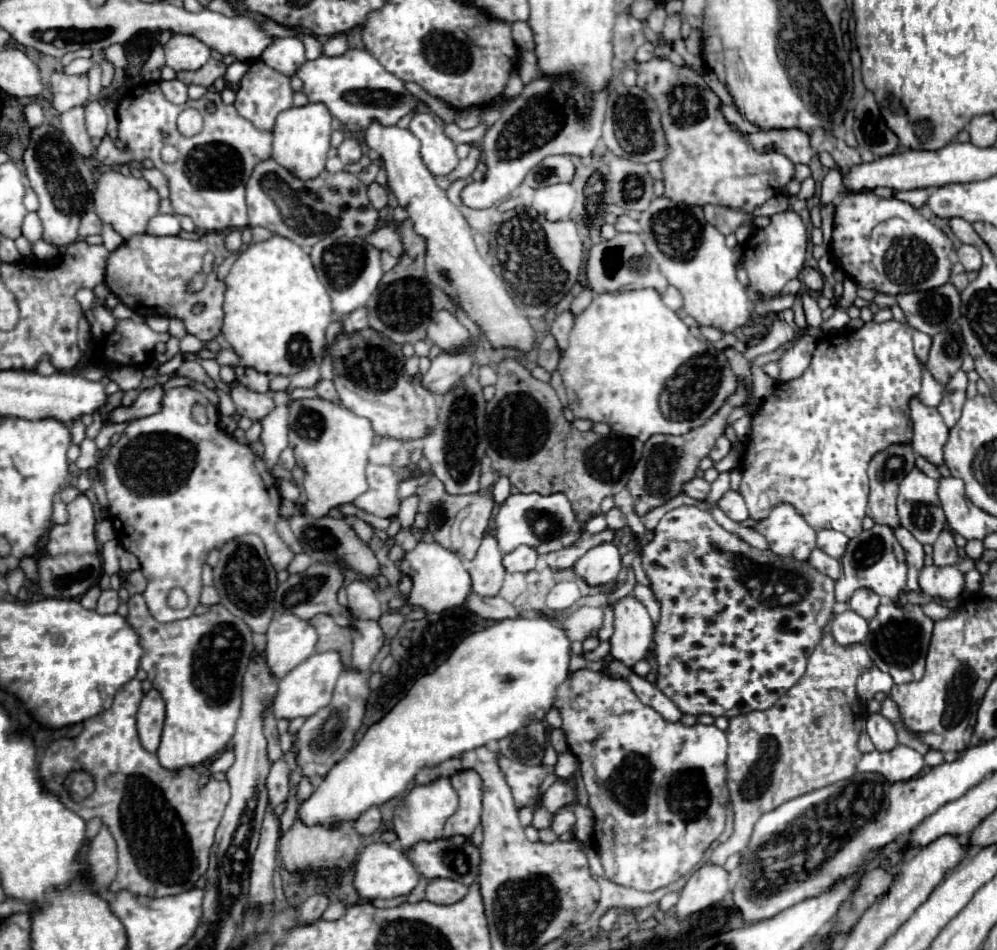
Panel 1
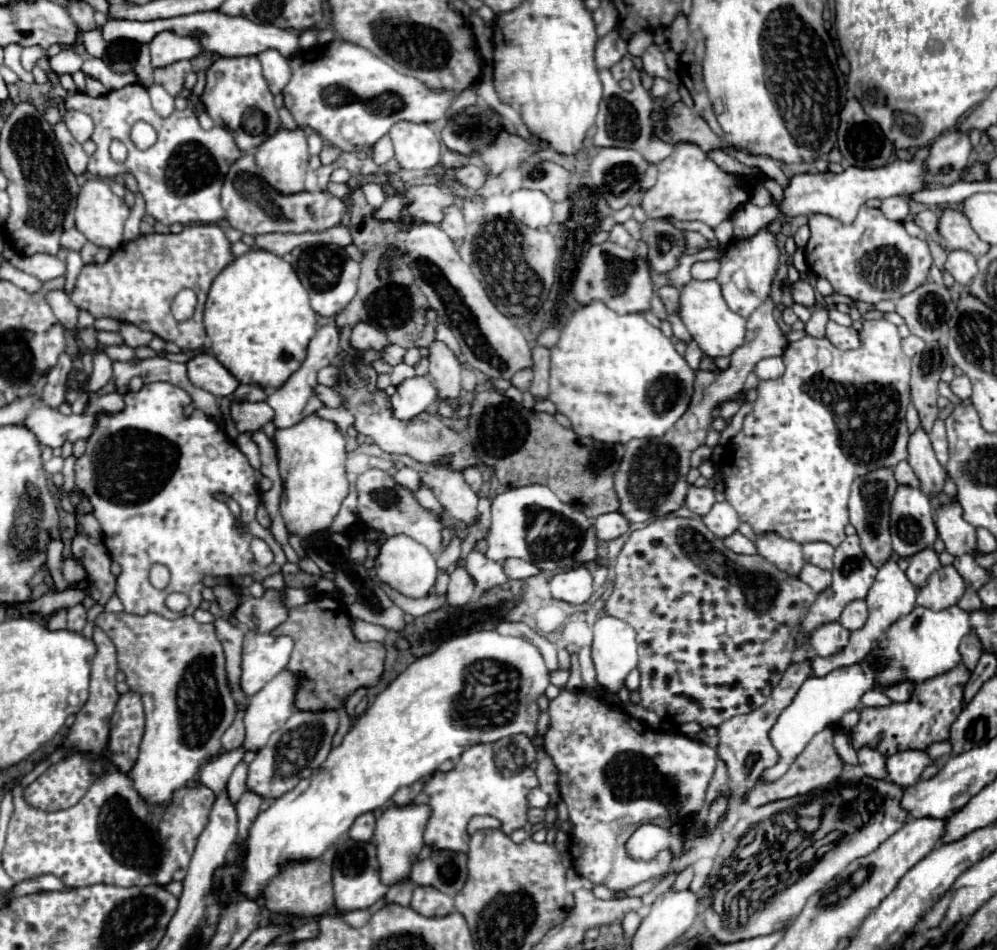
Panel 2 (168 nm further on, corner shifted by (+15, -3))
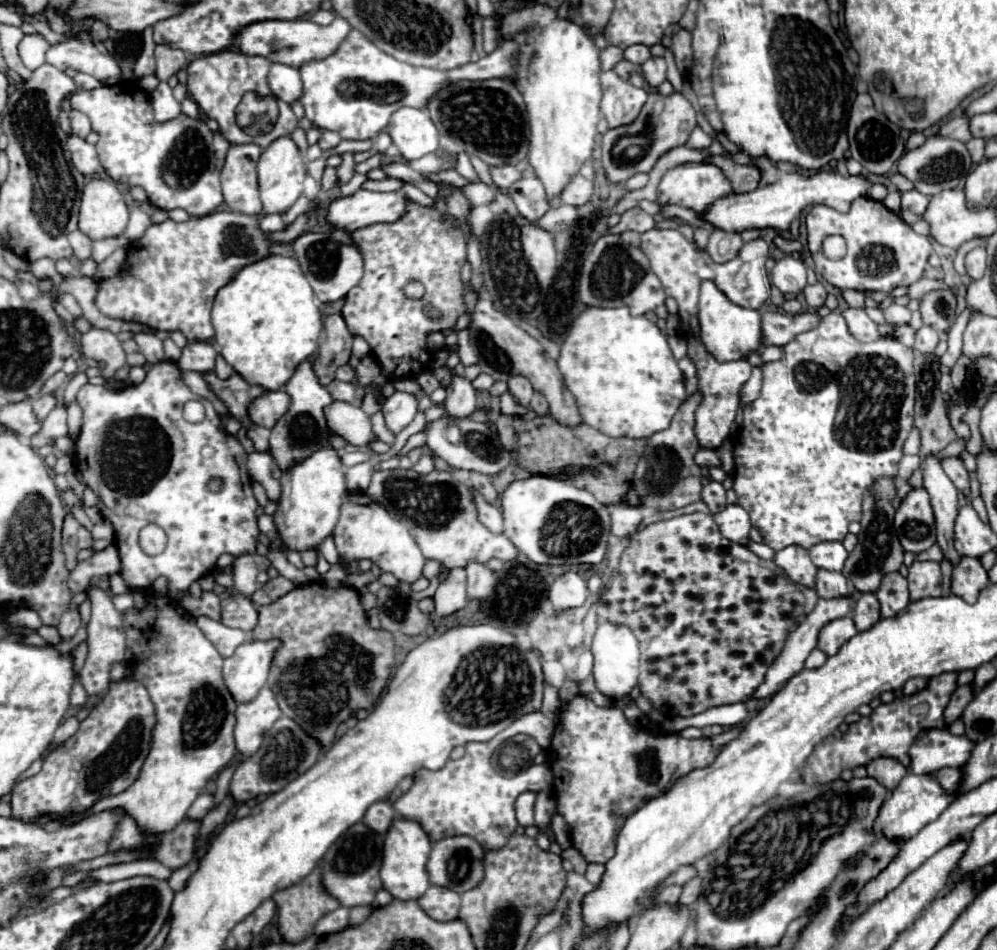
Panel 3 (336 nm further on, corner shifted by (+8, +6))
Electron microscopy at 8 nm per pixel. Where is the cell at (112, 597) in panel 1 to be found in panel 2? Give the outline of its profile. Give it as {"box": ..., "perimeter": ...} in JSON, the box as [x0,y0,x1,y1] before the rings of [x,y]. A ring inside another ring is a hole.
{"box":[68,603,86,631],"perimeter":[[[78,603],[68,609],[68,629],[82,631],[84,625],[86,625],[86,607],[82,603]]]}

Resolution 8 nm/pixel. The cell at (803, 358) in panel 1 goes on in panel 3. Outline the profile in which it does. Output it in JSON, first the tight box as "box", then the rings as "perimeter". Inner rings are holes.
{"box":[759,346,783,362],"perimeter":[[[765,346],[759,354],[761,354],[763,362],[773,362],[773,360],[779,360],[783,356],[783,348],[781,346]]]}

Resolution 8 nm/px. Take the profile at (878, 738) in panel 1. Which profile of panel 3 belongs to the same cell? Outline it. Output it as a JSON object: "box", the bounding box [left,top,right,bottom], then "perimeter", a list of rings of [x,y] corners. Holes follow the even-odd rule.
{"box":[867,758,907,792],"perimeter":[[[877,758],[867,766],[867,774],[877,782],[883,782],[887,792],[893,792],[899,780],[907,774],[907,768],[893,758]]]}

